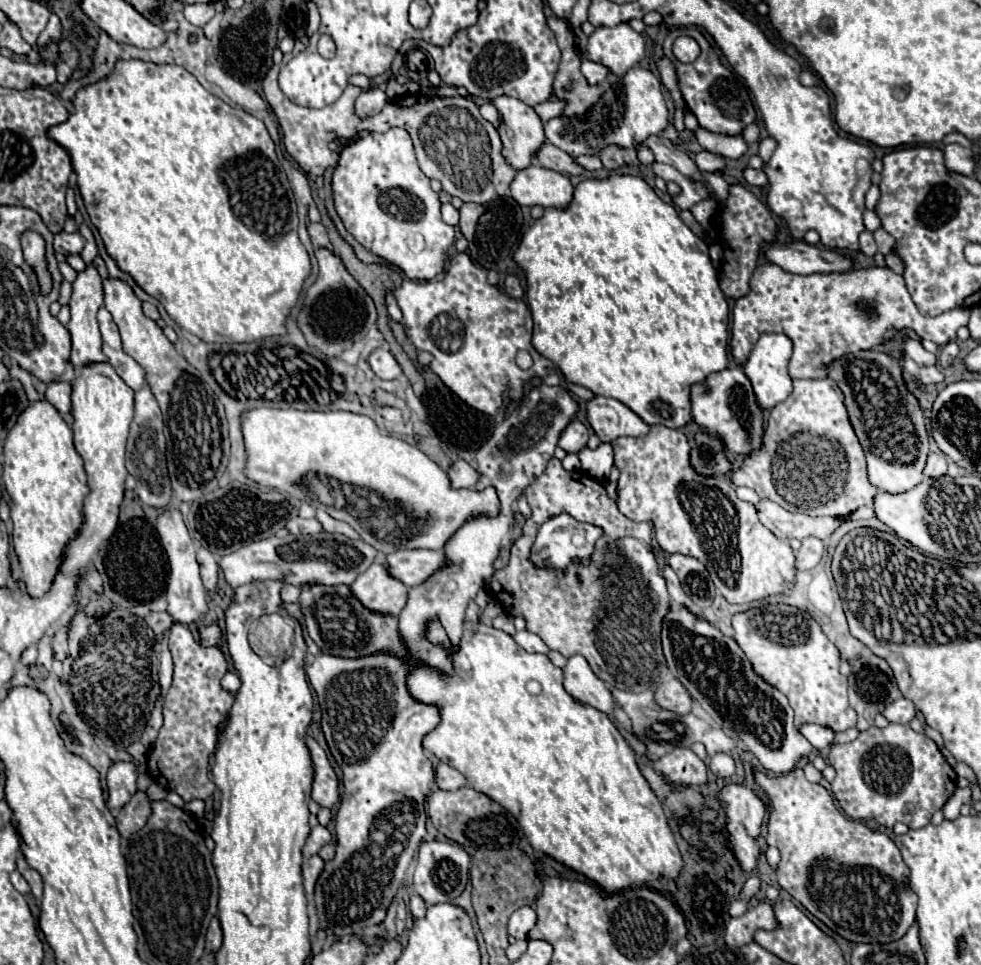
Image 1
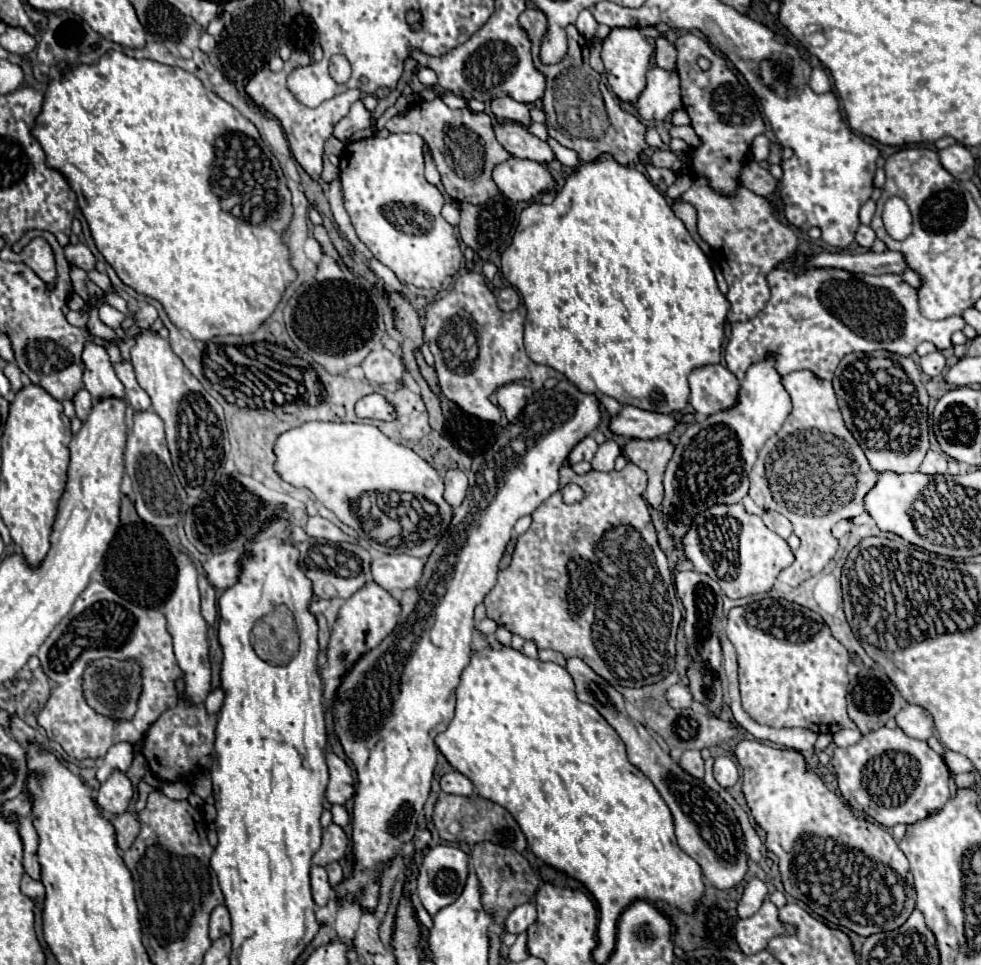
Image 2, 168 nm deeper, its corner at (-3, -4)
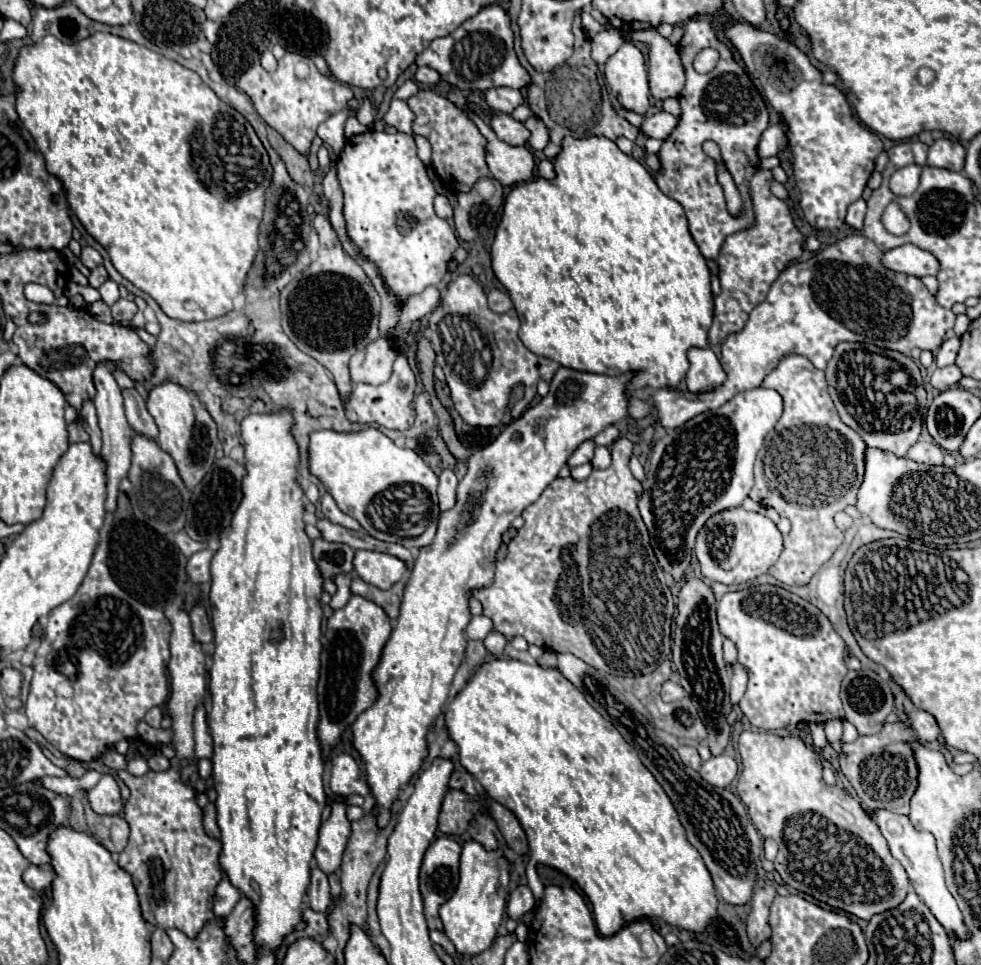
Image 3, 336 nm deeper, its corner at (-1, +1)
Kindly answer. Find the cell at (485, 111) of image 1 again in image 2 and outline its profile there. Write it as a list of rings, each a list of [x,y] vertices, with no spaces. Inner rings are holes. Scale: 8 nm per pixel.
[[[494,123],[494,133],[500,145],[510,151],[514,157],[530,159],[536,163],[550,163],[556,159],[554,151],[546,141],[530,135],[530,131],[522,129],[520,125],[500,125]]]

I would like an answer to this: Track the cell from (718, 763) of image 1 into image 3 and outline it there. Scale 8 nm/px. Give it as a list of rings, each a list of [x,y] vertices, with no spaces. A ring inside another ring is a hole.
[[[726,754],[712,756],[708,762],[702,762],[698,772],[708,784],[712,784],[716,788],[726,788],[736,778],[736,760]]]

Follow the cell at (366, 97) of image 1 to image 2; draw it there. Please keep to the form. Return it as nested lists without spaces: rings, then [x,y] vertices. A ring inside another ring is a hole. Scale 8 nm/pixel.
[[[356,101],[356,103],[350,107],[350,113],[334,127],[334,137],[338,137],[338,139],[348,139],[348,137],[352,137],[356,131],[368,129],[368,127],[372,127],[372,111],[368,111],[362,101]]]

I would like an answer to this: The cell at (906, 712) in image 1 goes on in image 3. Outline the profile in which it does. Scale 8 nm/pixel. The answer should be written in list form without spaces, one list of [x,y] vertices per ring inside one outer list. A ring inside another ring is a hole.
[[[918,708],[910,710],[908,716],[910,716],[910,724],[912,724],[912,728],[914,728],[914,732],[916,732],[920,742],[928,742],[930,744],[930,742],[938,740],[940,728],[938,728],[938,722],[936,722],[934,716],[930,716],[928,712],[918,710]]]

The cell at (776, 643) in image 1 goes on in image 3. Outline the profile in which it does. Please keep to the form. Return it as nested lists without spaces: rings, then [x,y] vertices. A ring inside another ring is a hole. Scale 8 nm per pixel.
[[[762,584],[738,592],[726,592],[718,600],[716,614],[720,632],[736,644],[738,662],[744,664],[750,672],[746,694],[738,706],[752,726],[762,730],[776,730],[798,722],[826,722],[844,716],[840,682],[848,672],[844,664],[846,644],[832,628],[830,620],[816,606],[780,586]]]

